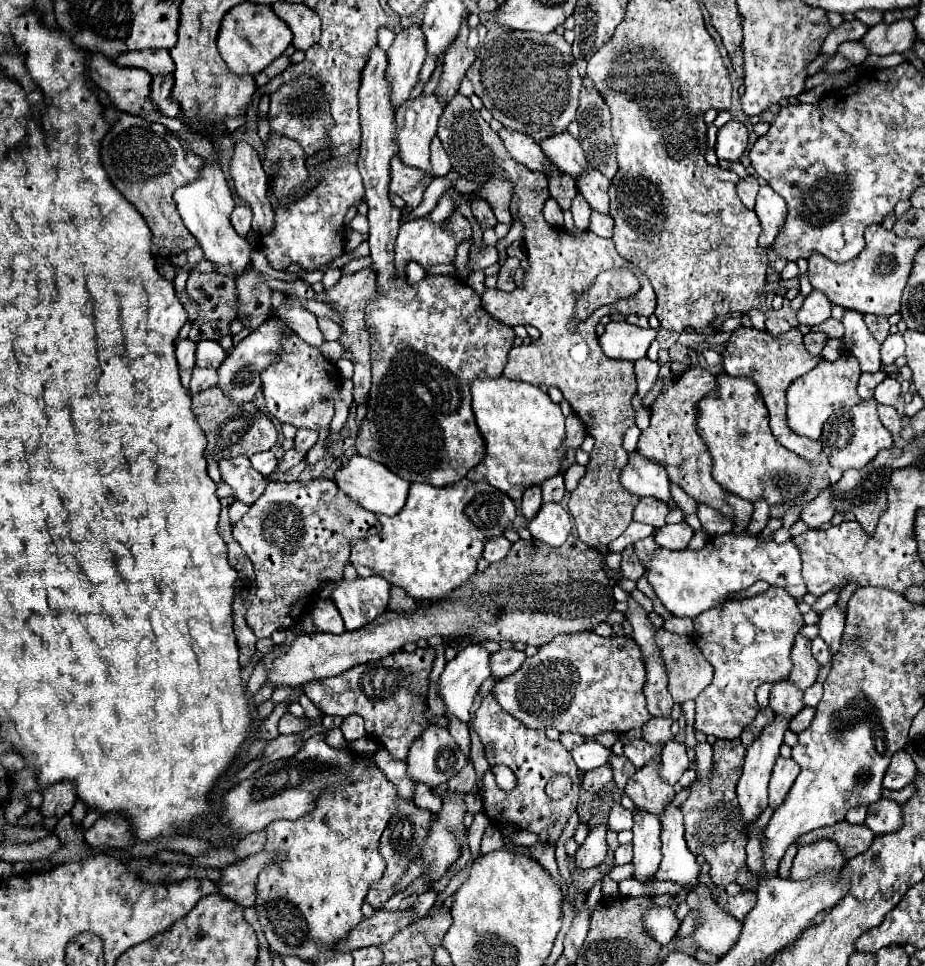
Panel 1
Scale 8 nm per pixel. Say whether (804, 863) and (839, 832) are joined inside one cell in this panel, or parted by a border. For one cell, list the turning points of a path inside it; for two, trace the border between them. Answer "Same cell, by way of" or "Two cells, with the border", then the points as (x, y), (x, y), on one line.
Two cells, with the border (799, 847), (819, 841), (819, 839), (832, 839), (832, 842), (835, 842), (840, 847), (844, 856), (846, 856), (846, 860)

